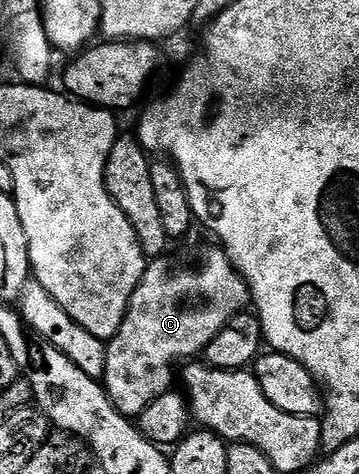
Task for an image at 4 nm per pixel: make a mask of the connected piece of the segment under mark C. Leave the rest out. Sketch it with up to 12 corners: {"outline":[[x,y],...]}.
{"outline":[[224,248],[146,264],[103,388],[139,418],[250,308]]}

